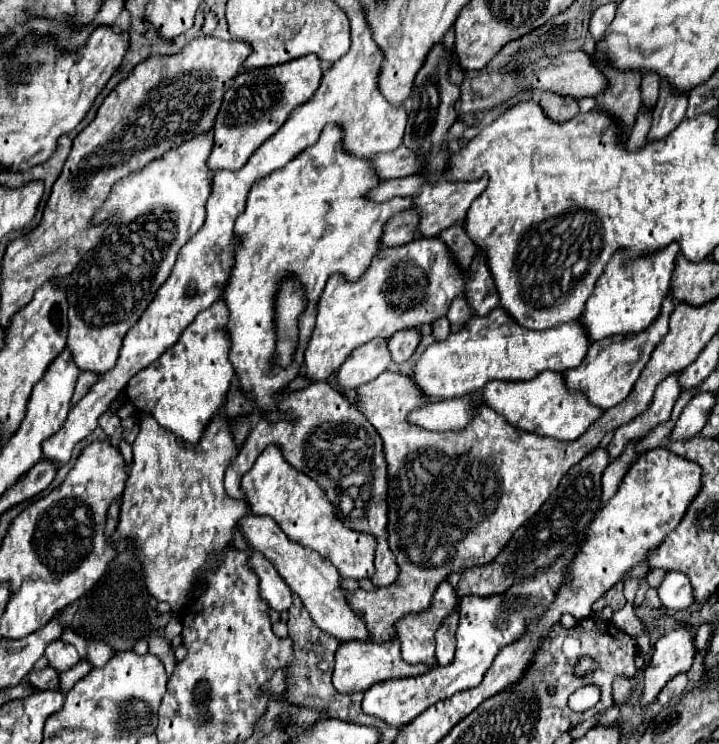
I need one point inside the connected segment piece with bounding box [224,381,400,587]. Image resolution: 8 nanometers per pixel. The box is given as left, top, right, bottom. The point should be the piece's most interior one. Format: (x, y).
(325, 427)

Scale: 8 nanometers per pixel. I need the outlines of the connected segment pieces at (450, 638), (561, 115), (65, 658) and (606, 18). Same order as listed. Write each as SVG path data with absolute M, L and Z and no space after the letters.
M458 613L452 615L450 619L446 619L446 623L438 629L438 635L436 635L436 659L438 659L438 663L452 663L452 659L454 659L456 617L458 617Z
M540 91L540 105L546 111L546 115L550 115L550 119L558 123L568 121L580 113L578 99L568 95L558 95L552 91Z
M60 639L52 641L46 647L46 657L50 661L50 667L54 667L56 671L68 671L70 667L74 667L80 661L76 647L70 643L64 643Z
M608 3L608 5L598 7L598 9L592 13L590 33L592 33L594 41L600 41L600 39L604 37L606 27L608 27L608 25L612 23L612 19L614 19L614 11L616 11L616 3Z

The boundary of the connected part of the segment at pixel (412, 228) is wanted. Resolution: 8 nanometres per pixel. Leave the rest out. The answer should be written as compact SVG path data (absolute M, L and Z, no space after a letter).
M414 209L404 211L402 215L394 215L382 235L382 247L398 247L402 243L410 243L414 237L418 237L418 225L420 213Z

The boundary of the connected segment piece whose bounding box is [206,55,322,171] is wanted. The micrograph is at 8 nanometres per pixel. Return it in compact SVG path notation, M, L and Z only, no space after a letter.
M304 55L304 57L298 57L298 59L290 61L290 63L282 63L278 67L258 67L258 69L252 69L252 71L238 73L232 79L232 85L230 85L230 89L224 95L220 113L218 113L214 129L212 129L212 133L214 133L214 147L212 147L212 153L210 153L208 161L206 161L208 169L210 171L222 171L222 169L238 171L240 167L244 167L244 163L250 159L250 155L260 145L264 145L286 123L290 113L298 105L304 105L314 95L314 91L320 85L320 79L322 79L322 67L320 67L318 55Z

